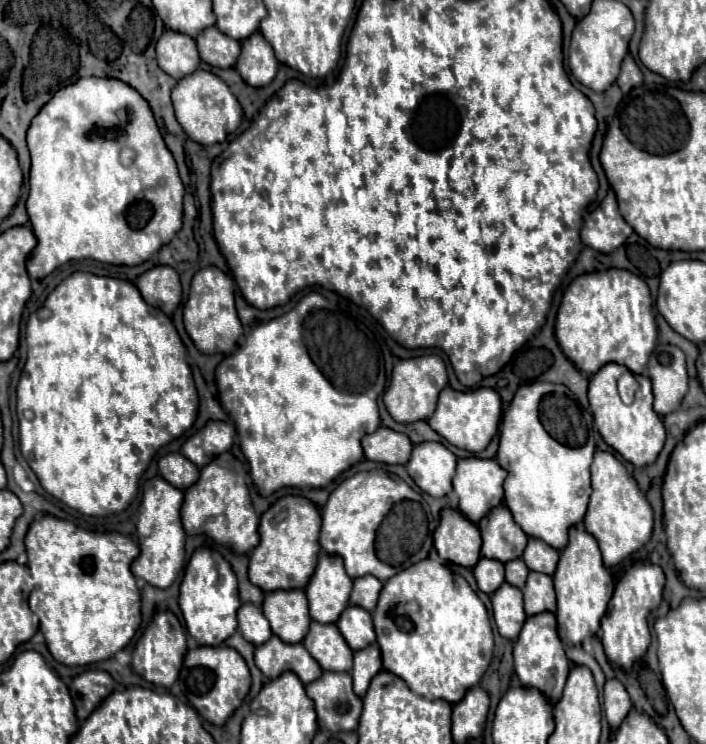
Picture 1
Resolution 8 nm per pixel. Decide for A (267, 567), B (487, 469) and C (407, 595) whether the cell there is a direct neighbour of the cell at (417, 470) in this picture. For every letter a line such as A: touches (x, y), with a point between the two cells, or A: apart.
A: apart
B: touches (453, 476)
C: apart

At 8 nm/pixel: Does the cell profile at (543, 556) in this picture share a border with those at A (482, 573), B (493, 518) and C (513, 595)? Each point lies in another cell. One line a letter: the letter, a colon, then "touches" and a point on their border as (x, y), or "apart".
A: apart
B: touches (525, 547)
C: apart

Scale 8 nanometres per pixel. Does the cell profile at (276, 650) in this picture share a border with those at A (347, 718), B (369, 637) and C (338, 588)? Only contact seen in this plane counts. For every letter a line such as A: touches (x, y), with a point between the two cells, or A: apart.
A: touches (315, 679)
B: apart
C: apart

